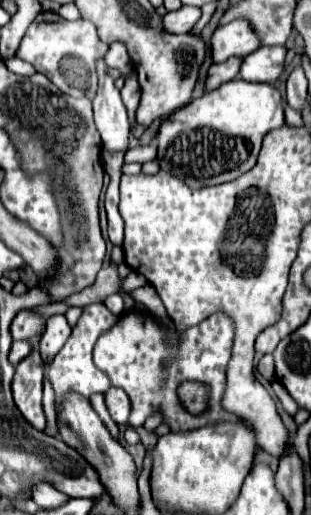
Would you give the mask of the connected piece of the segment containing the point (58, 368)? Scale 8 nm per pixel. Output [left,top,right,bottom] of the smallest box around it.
[48,303,116,407]

